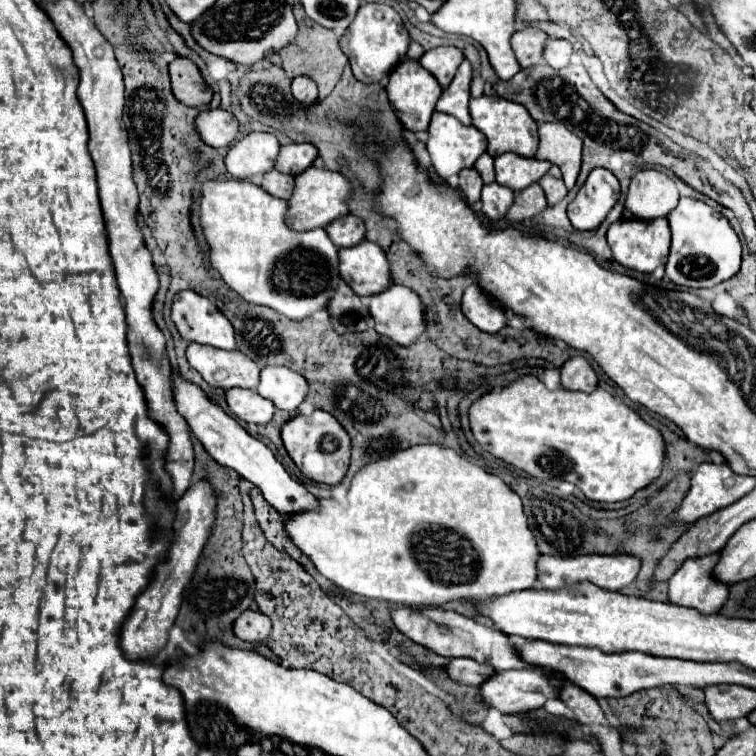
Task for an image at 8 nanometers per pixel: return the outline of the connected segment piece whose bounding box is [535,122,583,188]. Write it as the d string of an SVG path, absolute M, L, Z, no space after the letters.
M547 122L539 126L539 148L535 158L549 160L551 164L559 166L565 186L573 188L581 168L581 146L583 142L563 124Z

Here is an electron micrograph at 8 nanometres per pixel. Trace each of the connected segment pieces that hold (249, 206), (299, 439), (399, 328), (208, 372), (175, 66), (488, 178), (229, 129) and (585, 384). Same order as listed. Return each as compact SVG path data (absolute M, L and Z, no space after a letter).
M207 180L201 184L199 216L201 230L209 244L211 268L217 270L223 282L235 290L245 302L267 306L279 314L303 320L313 312L323 310L335 292L335 286L343 284L337 268L337 246L331 242L323 228L313 232L295 232L285 224L287 202L267 194L261 186L249 180Z
M315 410L311 416L297 414L283 424L281 438L291 460L307 478L323 484L339 484L343 480L349 468L351 440L343 430L343 426L339 426L339 422L331 414L323 410Z
M391 284L381 294L369 298L369 314L375 320L375 330L393 342L409 346L425 330L423 304L407 286Z
M189 344L187 360L203 380L215 388L249 388L259 384L259 368L239 350L219 350L205 344Z
M175 58L169 64L171 92L185 106L207 106L211 102L213 90L203 82L197 66L189 58Z
M483 154L477 162L475 162L475 166L473 166L479 174L481 174L481 178L483 178L483 182L485 184L491 184L491 182L495 182L495 172L493 172L493 158L489 156L489 154Z
M203 110L199 118L195 118L195 132L213 148L229 146L237 134L237 120L227 110Z
M575 356L561 366L561 386L565 390L593 392L597 388L597 374L583 356Z

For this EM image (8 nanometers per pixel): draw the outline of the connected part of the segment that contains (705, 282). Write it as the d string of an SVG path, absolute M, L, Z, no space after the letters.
M681 198L679 206L667 216L671 226L671 252L667 278L687 288L713 288L733 278L741 268L741 242L729 220L695 198Z

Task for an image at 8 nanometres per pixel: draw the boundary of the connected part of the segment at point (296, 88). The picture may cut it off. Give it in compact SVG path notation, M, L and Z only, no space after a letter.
M295 78L293 84L291 84L291 92L293 92L293 98L295 98L305 110L309 110L309 108L317 102L315 82L311 82L309 78Z

